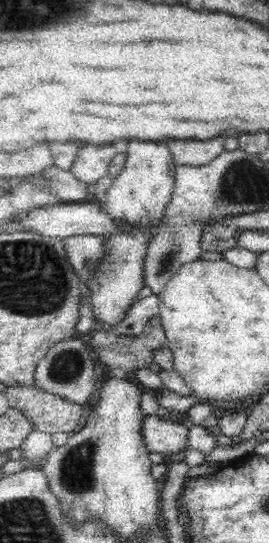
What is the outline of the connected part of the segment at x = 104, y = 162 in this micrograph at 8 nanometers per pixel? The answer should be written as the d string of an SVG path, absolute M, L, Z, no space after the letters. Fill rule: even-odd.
M80 143L70 173L88 185L96 184L107 175L108 167L117 149L111 144L98 146Z

